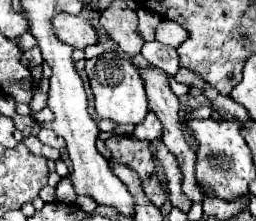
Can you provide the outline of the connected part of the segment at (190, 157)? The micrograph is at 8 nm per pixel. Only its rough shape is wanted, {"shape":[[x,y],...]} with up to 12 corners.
{"shape":[[140,71],[164,145],[182,167],[182,191],[202,201],[196,153],[186,143],[180,101],[162,71]]}

